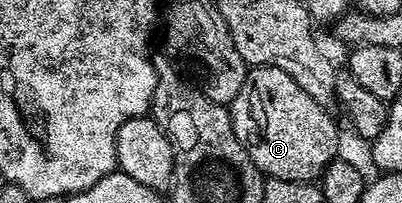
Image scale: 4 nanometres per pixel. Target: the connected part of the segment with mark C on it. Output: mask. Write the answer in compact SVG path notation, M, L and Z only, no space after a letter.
M253 66L249 69L246 80L242 84L242 92L234 96L230 103L234 136L246 148L250 160L258 167L261 174L278 180L294 180L295 182L311 182L323 179L324 170L331 162L337 161L336 149L340 146L340 134L336 131L336 122L329 111L319 106L282 68L273 66Z

